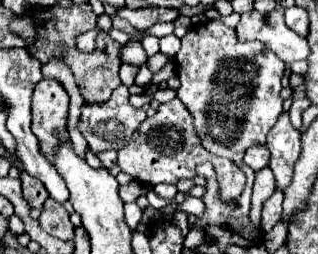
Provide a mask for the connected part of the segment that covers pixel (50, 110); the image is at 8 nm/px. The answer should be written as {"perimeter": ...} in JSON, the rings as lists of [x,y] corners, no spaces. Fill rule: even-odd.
{"perimeter":[[[43,77],[33,91],[33,133],[37,135],[43,155],[51,159],[51,151],[55,151],[55,143],[63,139],[67,133],[67,105],[69,95],[65,87],[57,79]]]}

